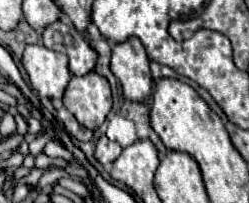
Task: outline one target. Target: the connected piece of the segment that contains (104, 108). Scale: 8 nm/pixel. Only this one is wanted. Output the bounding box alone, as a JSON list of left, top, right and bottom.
[63,71,111,131]

